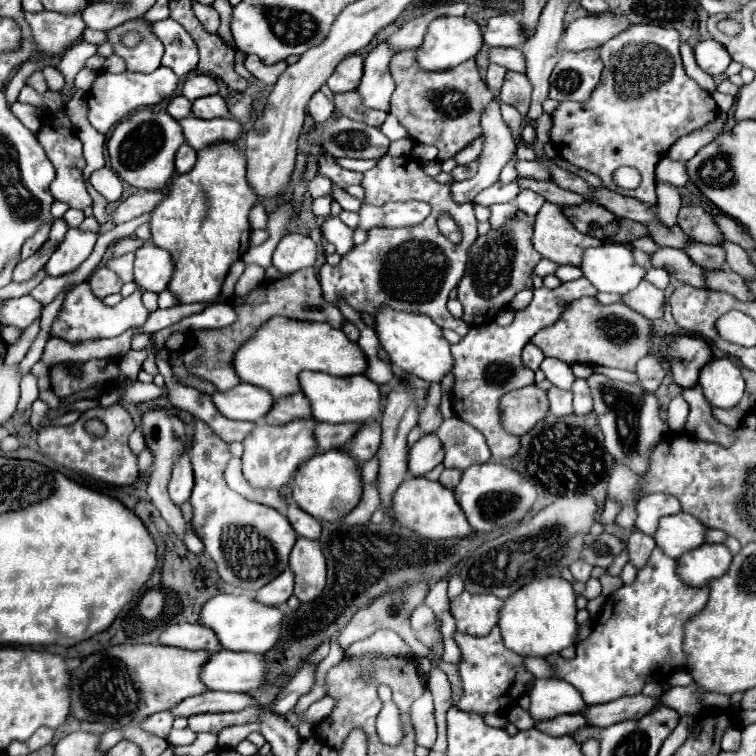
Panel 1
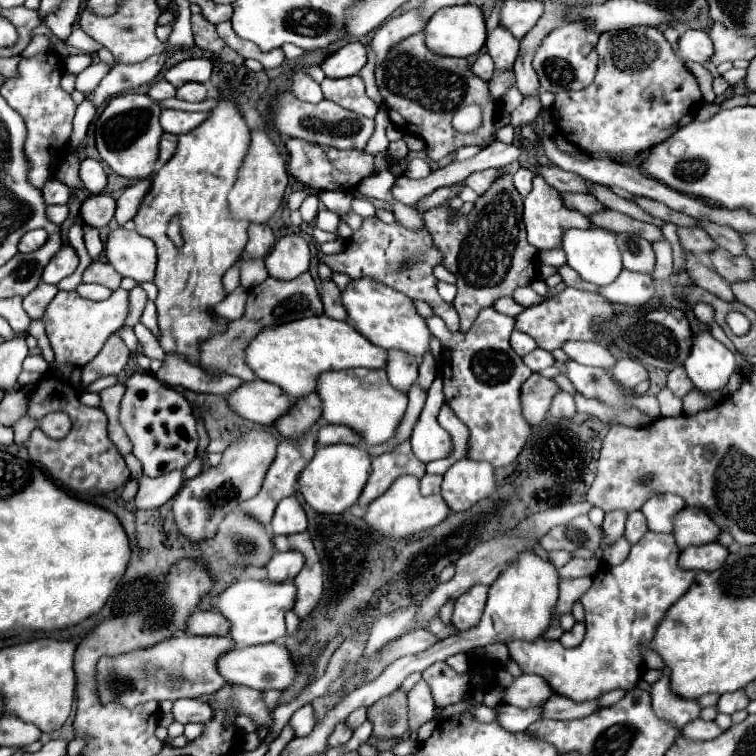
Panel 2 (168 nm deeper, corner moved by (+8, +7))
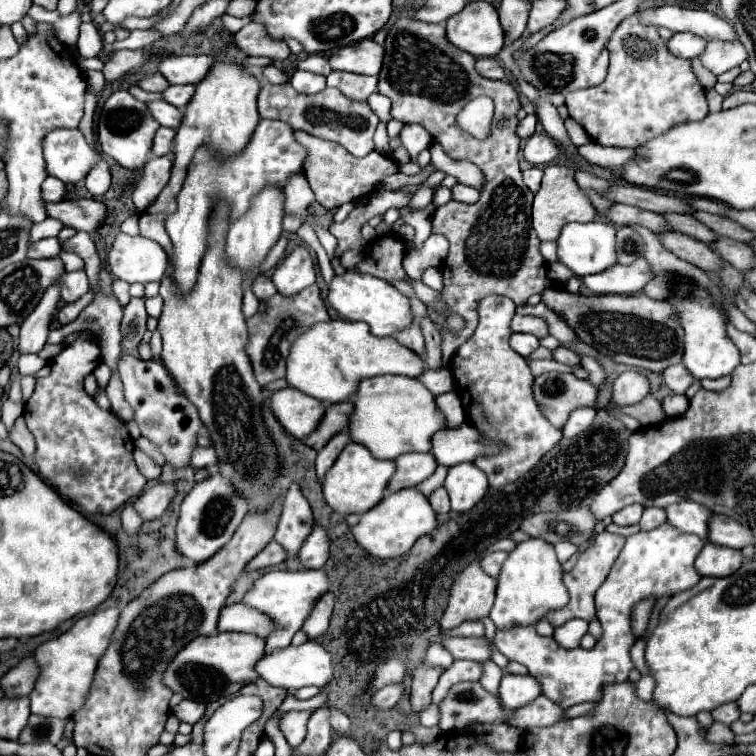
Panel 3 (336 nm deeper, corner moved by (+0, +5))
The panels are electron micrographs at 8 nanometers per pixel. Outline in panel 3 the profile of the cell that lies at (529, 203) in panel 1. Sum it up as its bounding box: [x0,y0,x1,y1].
[524,168,542,192]

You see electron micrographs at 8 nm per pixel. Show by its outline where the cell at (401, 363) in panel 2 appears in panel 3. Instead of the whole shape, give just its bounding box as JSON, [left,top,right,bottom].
[396,326,424,358]

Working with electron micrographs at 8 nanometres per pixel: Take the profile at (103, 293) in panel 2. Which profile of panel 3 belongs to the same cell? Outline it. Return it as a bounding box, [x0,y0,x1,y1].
[48,292,122,372]

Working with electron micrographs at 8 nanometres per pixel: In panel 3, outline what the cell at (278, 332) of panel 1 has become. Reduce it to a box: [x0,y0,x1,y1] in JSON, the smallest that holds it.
[284,318,424,402]

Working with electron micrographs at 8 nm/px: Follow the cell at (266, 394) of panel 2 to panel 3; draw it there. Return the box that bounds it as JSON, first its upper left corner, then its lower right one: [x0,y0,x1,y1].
[270,388,326,438]

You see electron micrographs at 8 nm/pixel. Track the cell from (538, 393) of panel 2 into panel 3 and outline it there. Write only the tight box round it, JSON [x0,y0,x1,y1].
[532,372,598,428]

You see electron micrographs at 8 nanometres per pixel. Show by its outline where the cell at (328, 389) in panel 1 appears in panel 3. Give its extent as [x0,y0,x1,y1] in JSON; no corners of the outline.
[348,374,446,460]

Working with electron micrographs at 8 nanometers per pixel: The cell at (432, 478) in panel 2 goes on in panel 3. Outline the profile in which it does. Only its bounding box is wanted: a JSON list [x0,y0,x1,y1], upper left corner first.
[430,488,450,514]

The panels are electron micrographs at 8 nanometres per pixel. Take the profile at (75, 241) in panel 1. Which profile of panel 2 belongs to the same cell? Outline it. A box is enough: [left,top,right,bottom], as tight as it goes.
[42,244,78,284]

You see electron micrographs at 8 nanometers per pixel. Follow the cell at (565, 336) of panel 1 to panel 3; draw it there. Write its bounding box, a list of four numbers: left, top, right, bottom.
[512,314,548,338]

